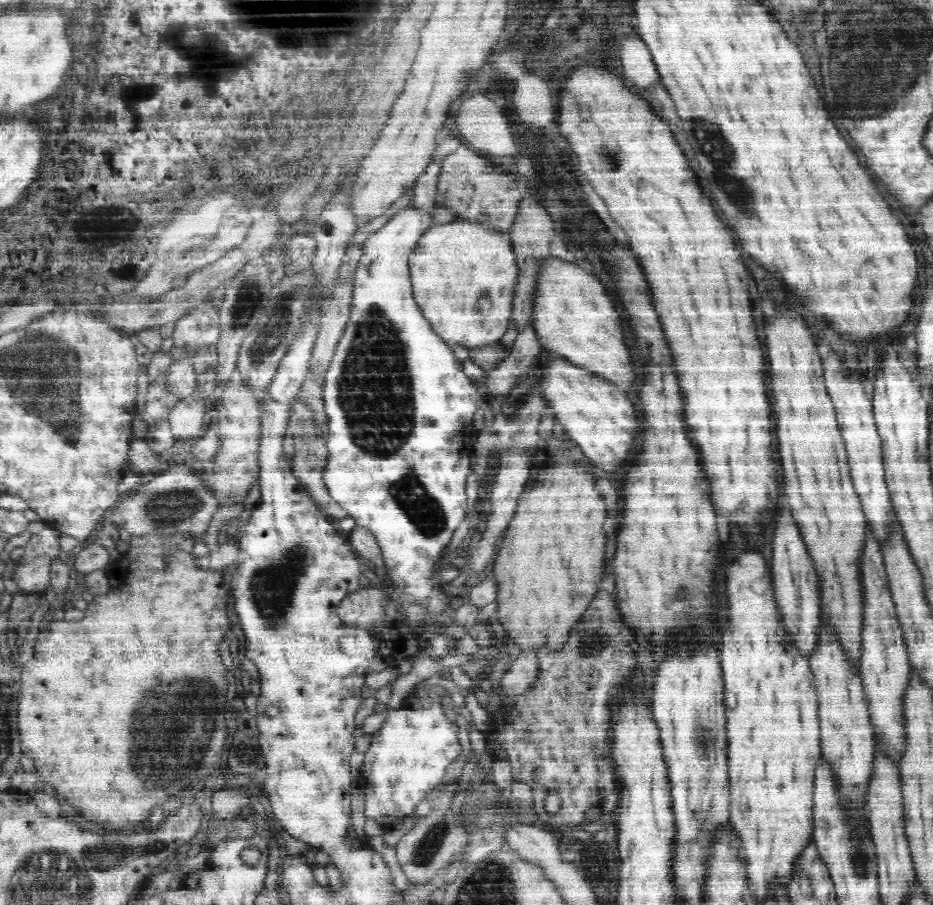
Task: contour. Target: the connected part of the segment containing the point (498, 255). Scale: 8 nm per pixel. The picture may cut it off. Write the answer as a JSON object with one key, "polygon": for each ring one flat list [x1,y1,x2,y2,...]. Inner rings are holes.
{"polygon":[[475,218,434,225,410,256,410,270,420,309,446,342,482,346,504,336,514,310,520,270,508,231]]}

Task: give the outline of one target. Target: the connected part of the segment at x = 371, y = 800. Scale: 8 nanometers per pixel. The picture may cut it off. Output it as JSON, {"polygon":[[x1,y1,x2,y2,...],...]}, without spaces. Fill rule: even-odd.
{"polygon":[[412,694,414,704,389,710,381,728,371,735,360,770,364,790,365,816,374,818,384,830,395,822,412,817,421,800,431,796,444,778,446,768,462,754,458,724,450,721,442,697,444,694]]}

